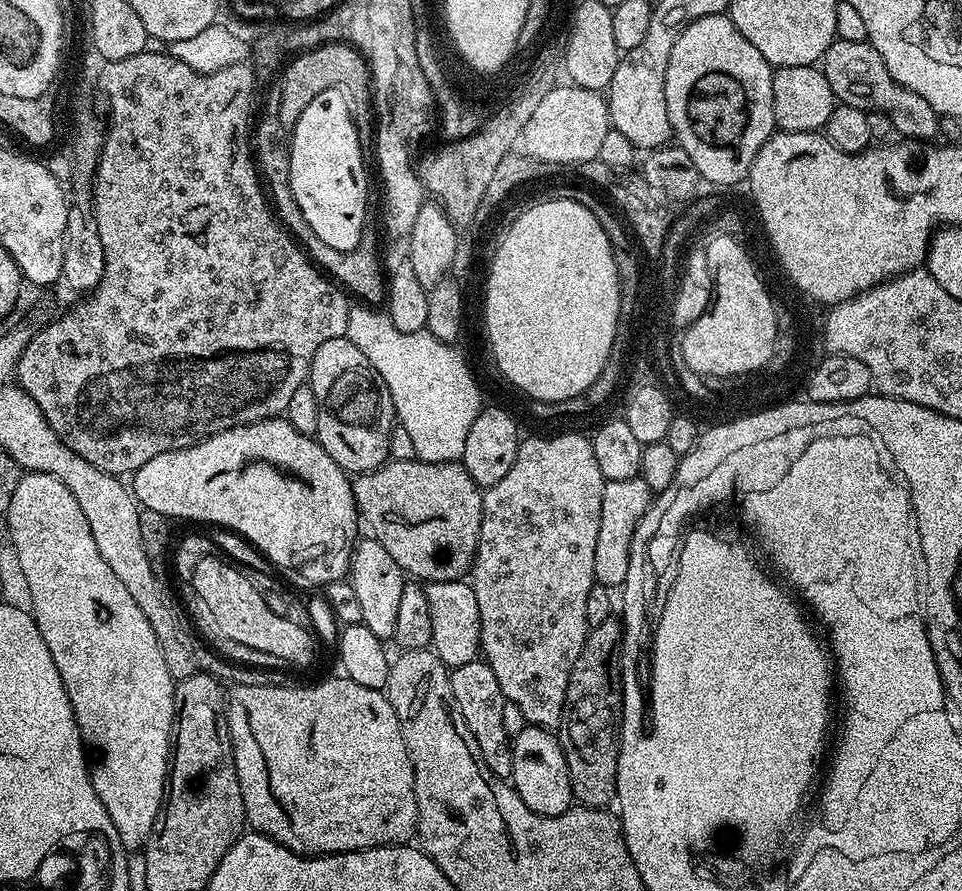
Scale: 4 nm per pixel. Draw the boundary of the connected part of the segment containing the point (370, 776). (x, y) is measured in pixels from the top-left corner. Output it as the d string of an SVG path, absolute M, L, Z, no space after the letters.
M337 675L337 680L324 680L321 684L308 684L305 688L287 688L284 684L240 684L233 692L229 691L226 696L226 715L228 717L228 733L232 739L232 753L234 754L234 766L238 774L238 786L242 790L242 802L244 803L244 819L247 827L254 832L260 832L268 836L274 842L286 846L292 852L300 856L333 856L339 852L360 852L363 848L387 848L400 846L413 839L416 832L416 791L414 790L414 770L410 762L410 754L406 750L406 742L402 738L402 730L398 722L398 714L394 714L394 706L388 700L387 695L381 689L370 686L358 686L358 682L348 679L347 676Z

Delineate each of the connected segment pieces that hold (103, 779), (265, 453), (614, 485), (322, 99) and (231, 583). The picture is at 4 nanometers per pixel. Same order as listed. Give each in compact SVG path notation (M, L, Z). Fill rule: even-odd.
M25 471L14 489L14 498L10 498L10 506L6 513L8 519L8 536L12 548L18 554L19 565L27 577L30 586L32 617L36 619L42 638L46 638L46 646L50 649L50 658L54 658L54 666L58 666L58 674L62 678L62 686L66 686L66 694L70 698L70 706L74 710L74 718L78 722L78 730L83 736L87 751L90 753L90 771L92 785L102 798L102 806L106 806L106 814L110 814L110 822L114 822L114 830L118 830L118 838L126 850L140 850L152 835L156 821L160 818L162 801L166 795L166 781L170 771L170 745L174 735L174 721L178 715L174 706L176 684L170 670L166 670L166 661L162 659L162 650L158 646L158 638L154 638L154 630L150 630L150 622L146 622L146 614L134 602L133 596L127 592L126 586L118 582L114 570L106 566L102 554L98 554L98 546L94 542L94 534L90 534L90 525L86 522L86 514L82 514L82 506L78 506L78 498L66 490L66 486L54 474L45 472Z
M273 418L271 420L259 420L253 424L235 424L232 428L222 430L213 436L207 436L204 440L198 441L194 446L174 450L166 454L158 454L158 458L150 458L146 466L139 468L131 477L130 487L136 503L141 509L149 508L156 510L169 518L177 516L180 520L201 520L204 524L221 524L224 528L229 528L232 532L237 532L240 536L245 536L262 555L268 560L273 560L280 568L293 568L296 572L301 572L312 584L327 586L343 581L349 575L352 566L352 549L357 543L356 527L361 527L362 521L359 512L356 510L356 499L352 489L352 480L349 473L322 450L322 446L317 440L306 434L298 434L294 426L290 426L287 418Z
M641 476L626 478L623 482L613 480L605 483L602 490L602 522L598 522L598 546L594 546L594 574L596 583L609 590L621 587L630 567L631 539L635 527L654 501L654 493Z
M345 89L322 90L322 94L318 94L306 110L302 110L302 118L298 118L290 130L290 190L294 194L294 202L298 202L306 222L310 222L310 230L314 230L326 246L334 246L334 250L354 250L368 220L364 213L364 175L369 169L360 169L366 153L360 149L360 132L352 121L348 104L350 100Z
M213 554L198 562L192 572L190 587L193 588L194 596L206 604L222 633L231 641L282 658L287 666L306 667L316 656L316 640L311 636L311 631L274 614L274 610L266 606L258 584L246 573L239 572L234 565L218 557Z

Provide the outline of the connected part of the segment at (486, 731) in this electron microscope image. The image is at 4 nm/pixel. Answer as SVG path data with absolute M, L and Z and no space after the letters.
M477 658L466 662L466 666L451 669L450 690L462 714L462 722L466 722L470 734L474 734L474 742L478 742L478 750L482 750L482 762L486 762L486 766L490 766L496 776L511 777L514 766L512 740L506 734L506 726L502 726L502 706L506 701L502 686L498 686L498 678L494 678L494 670L488 661Z

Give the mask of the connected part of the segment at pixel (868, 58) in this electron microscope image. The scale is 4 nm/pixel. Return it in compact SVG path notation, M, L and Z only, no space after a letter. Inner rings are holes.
M839 38L833 40L824 55L822 71L839 103L860 108L866 113L889 113L893 129L901 137L928 142L940 128L941 117L930 106L930 102L926 102L926 98L914 94L910 89L896 84L894 78L890 78L890 70L886 70L886 62L882 62L878 50L874 50L867 42L846 42Z

